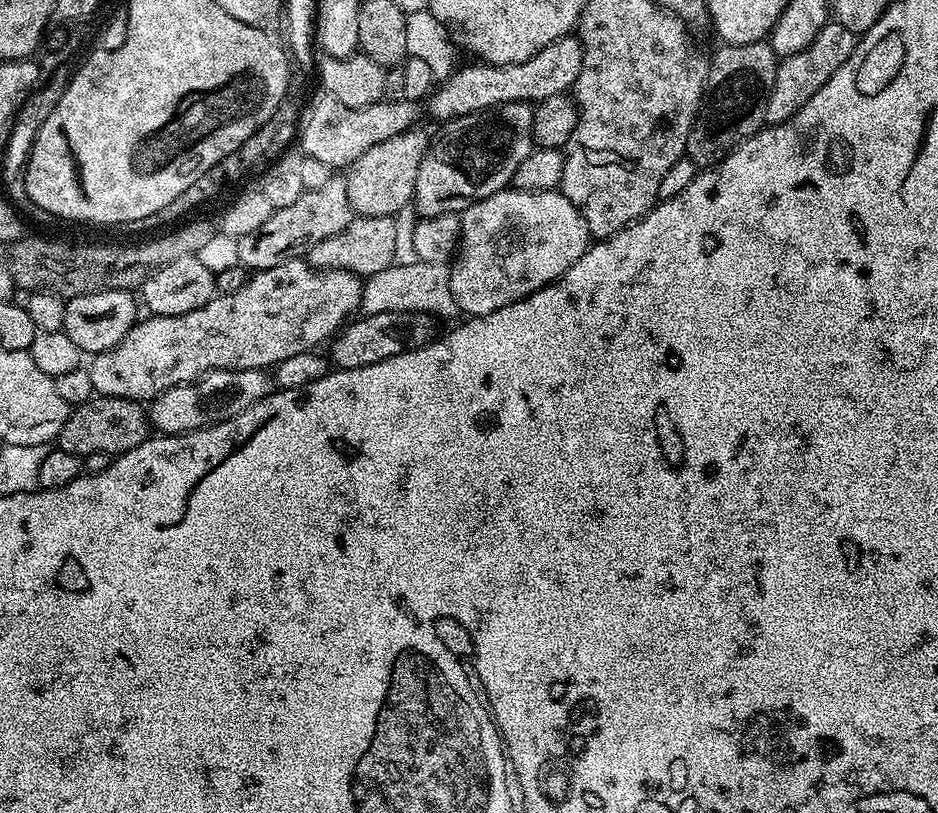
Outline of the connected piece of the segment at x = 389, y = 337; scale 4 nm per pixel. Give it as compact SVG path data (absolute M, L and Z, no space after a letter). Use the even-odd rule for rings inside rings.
M421 312L361 315L359 319L345 323L331 341L332 356L330 355L330 360L337 369L370 366L374 362L382 362L386 358L394 358L398 354L406 354L410 350L418 350L422 346L432 343L438 336L438 331L436 332L437 317L427 316Z

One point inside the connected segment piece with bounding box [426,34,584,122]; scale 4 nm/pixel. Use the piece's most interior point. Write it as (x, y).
(552, 72)

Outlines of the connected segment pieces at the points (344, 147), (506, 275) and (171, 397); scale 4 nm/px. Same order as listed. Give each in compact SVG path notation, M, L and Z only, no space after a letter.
M320 94L317 100L303 105L298 125L298 148L304 156L318 158L318 162L326 162L333 170L346 170L366 150L378 146L378 142L386 142L386 138L401 136L417 127L420 116L415 100L379 100L377 104L351 108L331 94Z
M507 187L465 208L460 216L460 246L450 264L450 291L461 313L468 316L490 314L518 302L547 284L555 284L590 246L590 233L582 214L559 190L524 192Z
M216 368L188 384L179 384L166 390L151 401L150 424L157 433L166 436L181 436L199 428L209 428L221 420L229 420L242 414L254 402L266 398L273 388L273 377L263 368L246 370Z

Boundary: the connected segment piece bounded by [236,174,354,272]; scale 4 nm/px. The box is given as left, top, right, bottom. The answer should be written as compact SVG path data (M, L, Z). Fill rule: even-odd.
M333 174L326 186L318 190L306 190L290 206L275 209L258 230L239 237L238 258L245 268L252 272L270 270L270 266L282 266L287 260L298 260L307 257L309 250L330 238L330 234L339 234L354 218L350 198L346 194L344 176Z

